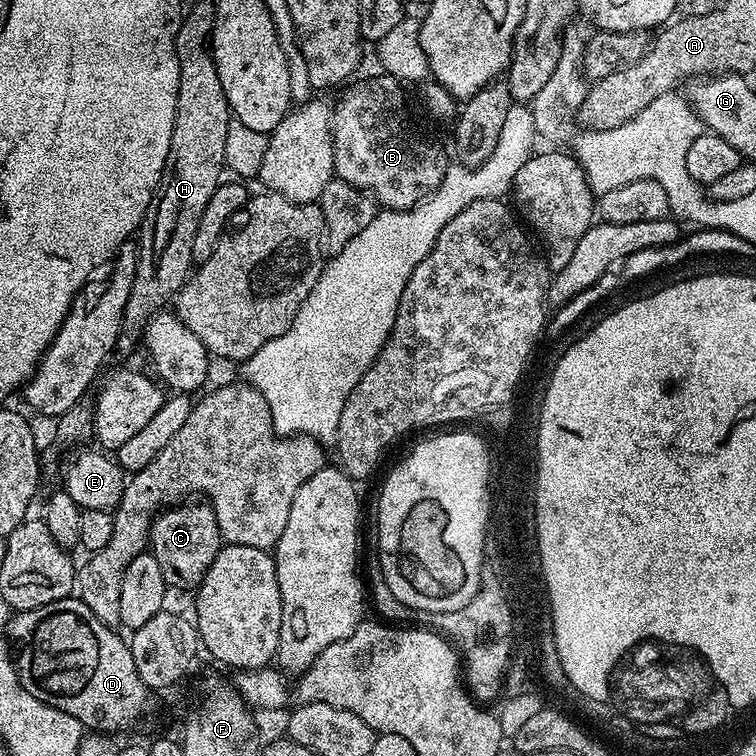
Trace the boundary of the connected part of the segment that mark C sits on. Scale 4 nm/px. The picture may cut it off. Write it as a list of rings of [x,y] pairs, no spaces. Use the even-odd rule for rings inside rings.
[[[181,502],[163,512],[152,522],[148,535],[150,551],[158,558],[162,578],[170,588],[195,590],[199,588],[206,570],[218,558],[222,547],[222,537],[218,522],[214,518],[212,505],[207,502]]]

